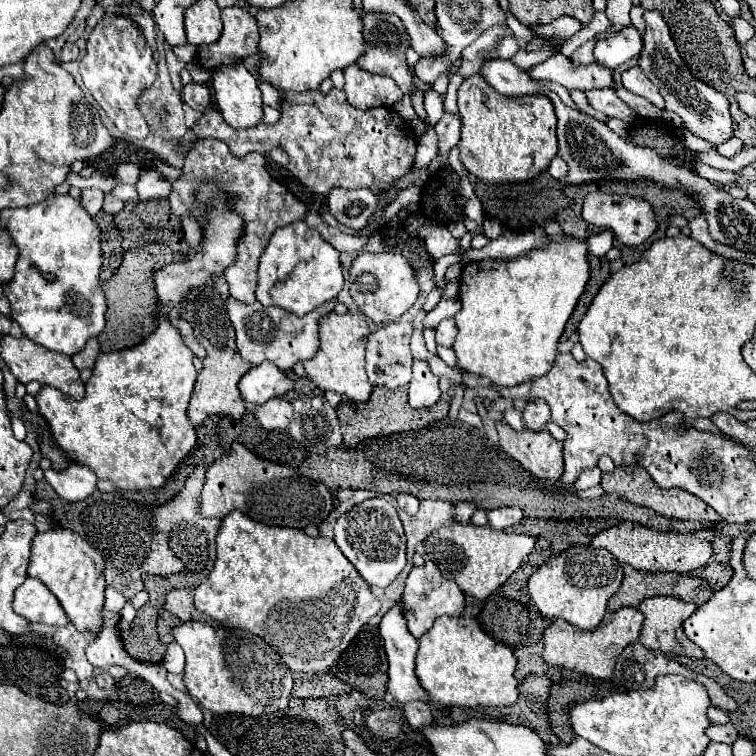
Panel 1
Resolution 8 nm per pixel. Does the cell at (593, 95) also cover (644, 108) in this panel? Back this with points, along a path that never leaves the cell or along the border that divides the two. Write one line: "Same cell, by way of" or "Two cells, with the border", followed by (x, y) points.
Two cells, with the border (615, 88), (619, 98), (621, 98), (623, 102), (626, 102), (626, 104), (628, 104), (630, 108), (635, 110), (635, 113), (637, 115)

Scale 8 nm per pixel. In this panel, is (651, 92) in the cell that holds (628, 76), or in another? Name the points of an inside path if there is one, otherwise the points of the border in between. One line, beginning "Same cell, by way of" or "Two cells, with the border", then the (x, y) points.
Same cell, by way of (640, 87)

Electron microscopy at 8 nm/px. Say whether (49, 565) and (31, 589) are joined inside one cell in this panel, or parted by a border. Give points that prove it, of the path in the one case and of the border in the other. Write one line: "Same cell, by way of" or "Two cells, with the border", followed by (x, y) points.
Two cells, with the border (28, 577), (37, 578), (52, 591), (52, 594), (60, 601), (64, 612), (68, 615), (69, 621)

